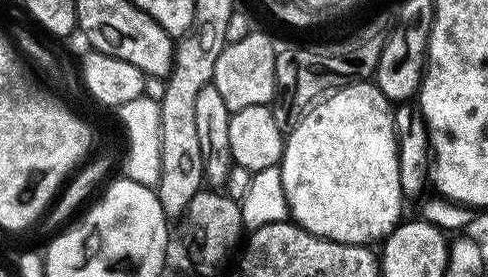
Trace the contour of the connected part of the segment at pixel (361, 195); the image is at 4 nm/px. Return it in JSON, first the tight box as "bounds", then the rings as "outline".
{"bounds":[280,81,404,245],"outline":[[[363,81],[353,83],[347,87],[337,88],[333,93],[327,94],[321,101],[313,104],[310,110],[299,118],[296,129],[285,136],[285,147],[280,162],[280,170],[289,218],[298,226],[304,228],[309,235],[319,235],[322,239],[331,239],[337,243],[374,245],[374,242],[377,244],[379,241],[385,240],[387,235],[393,233],[395,227],[403,218],[402,203],[404,204],[404,196],[400,189],[398,136],[394,134],[394,111],[390,100],[384,97],[382,90],[373,82]]]}

